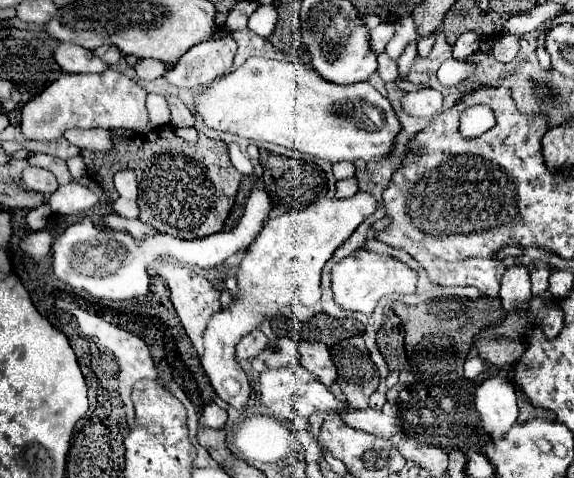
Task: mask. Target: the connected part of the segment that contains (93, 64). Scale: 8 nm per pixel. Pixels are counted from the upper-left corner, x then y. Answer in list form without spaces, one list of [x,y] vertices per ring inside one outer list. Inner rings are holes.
[[[59,43],[55,49],[55,61],[63,73],[103,73],[107,69],[107,65],[89,49],[73,43]]]

